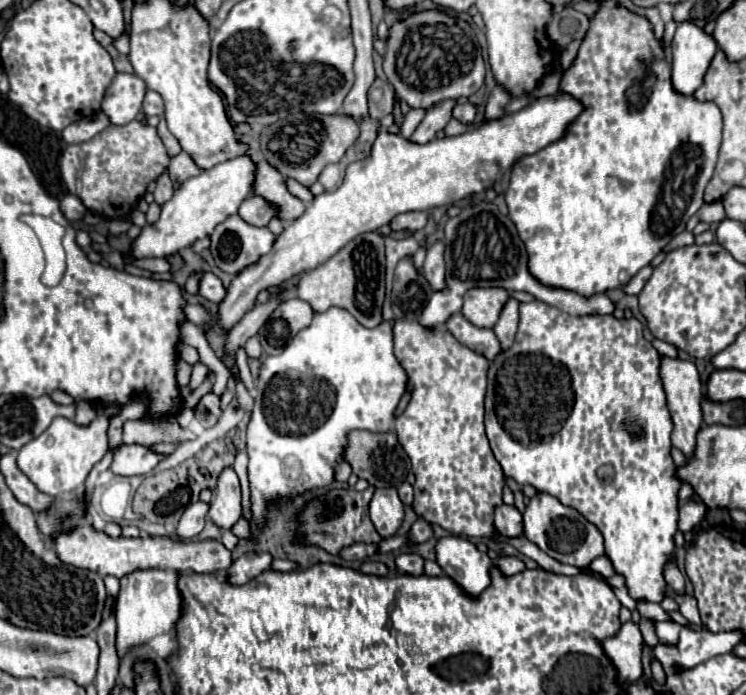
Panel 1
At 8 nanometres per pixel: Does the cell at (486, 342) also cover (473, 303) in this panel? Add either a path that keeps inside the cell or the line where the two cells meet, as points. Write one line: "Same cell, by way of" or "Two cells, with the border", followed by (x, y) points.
Two cells, with the border (461, 313), (472, 324), (474, 324), (474, 326), (478, 326), (478, 328), (493, 328)

